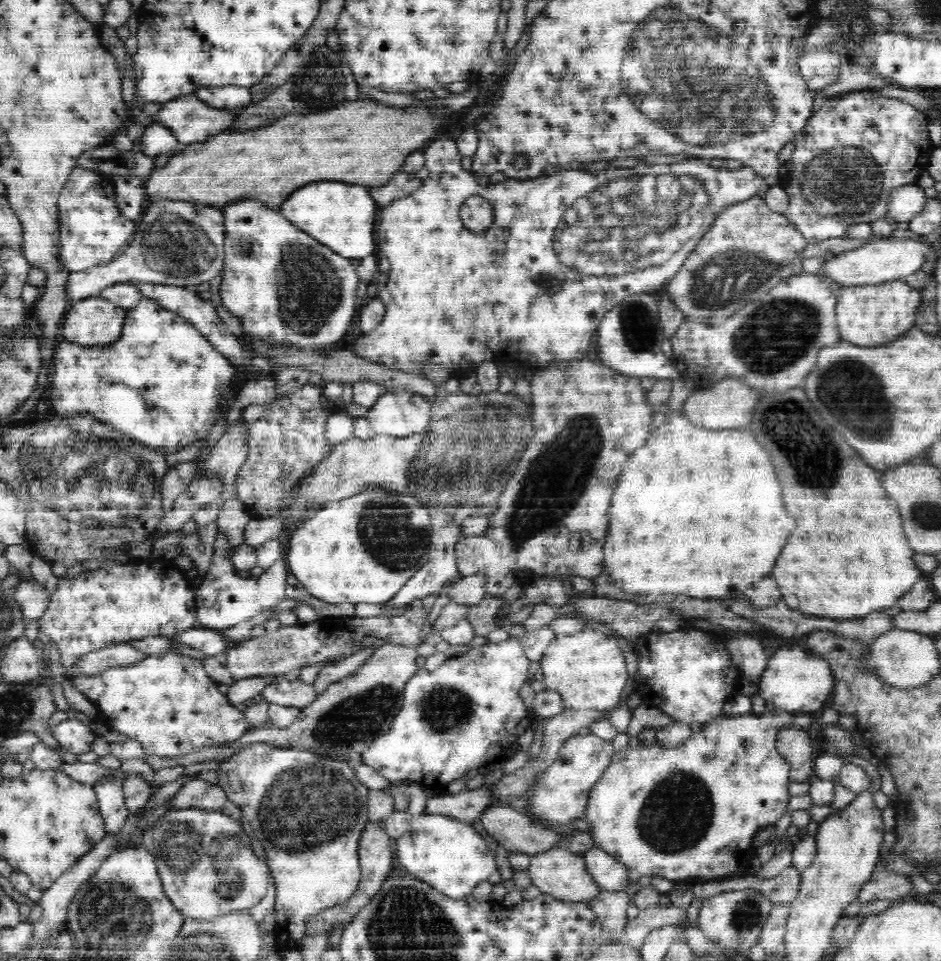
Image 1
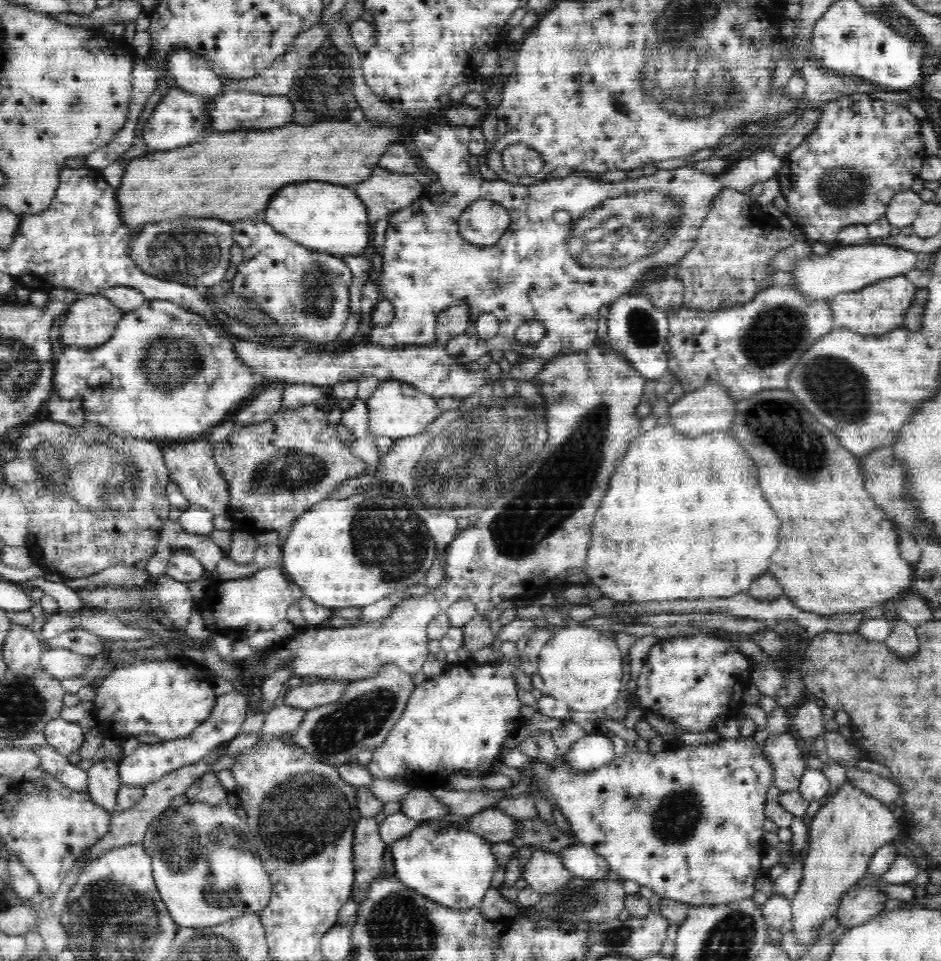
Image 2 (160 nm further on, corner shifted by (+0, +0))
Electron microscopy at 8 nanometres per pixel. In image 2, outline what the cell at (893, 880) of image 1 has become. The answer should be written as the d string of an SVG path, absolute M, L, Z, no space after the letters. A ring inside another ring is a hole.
M850 888L844 894L839 910L834 914L840 926L845 926L845 930L850 929L862 922L868 922L873 916L882 911L886 896L878 890L870 888Z

